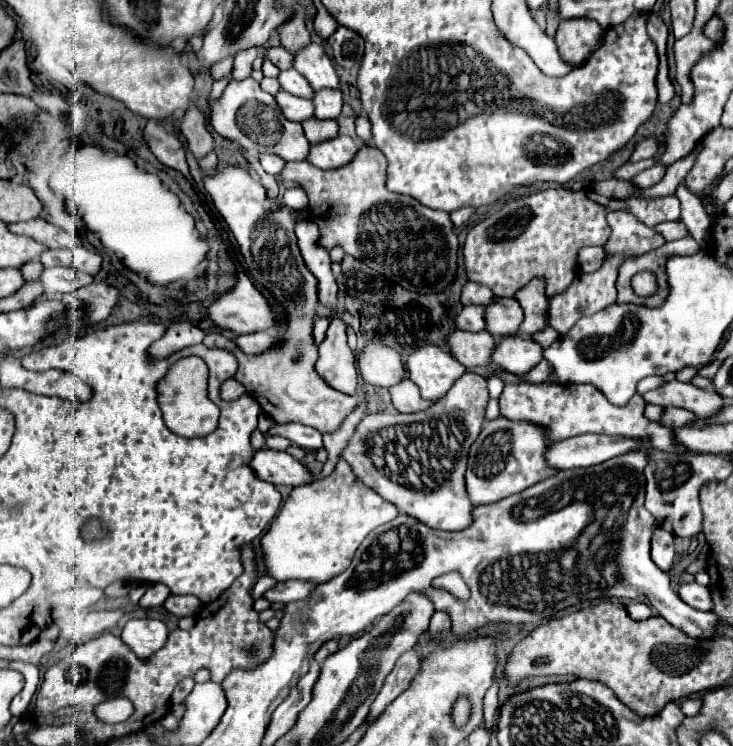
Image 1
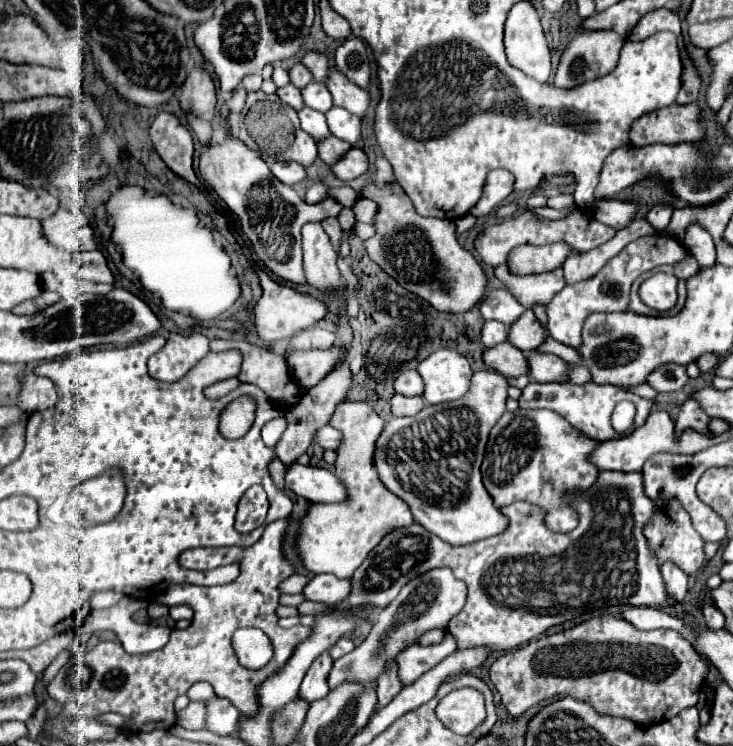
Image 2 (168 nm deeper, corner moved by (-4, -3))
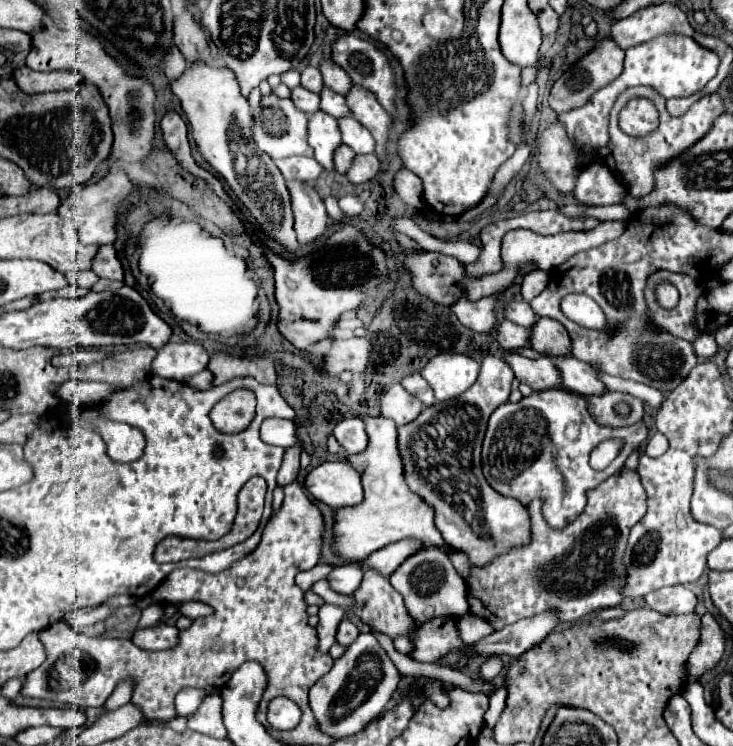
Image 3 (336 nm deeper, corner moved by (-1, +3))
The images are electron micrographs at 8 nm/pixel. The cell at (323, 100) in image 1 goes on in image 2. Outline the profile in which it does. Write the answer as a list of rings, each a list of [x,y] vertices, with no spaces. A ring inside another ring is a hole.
[[[333,106],[329,112],[325,112],[325,116],[327,116],[327,124],[333,136],[347,140],[349,144],[355,144],[355,140],[361,134],[361,120],[357,116],[353,116],[341,106]]]

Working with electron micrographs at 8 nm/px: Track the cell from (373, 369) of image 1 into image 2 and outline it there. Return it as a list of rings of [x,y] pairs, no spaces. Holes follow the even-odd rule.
[[[417,370],[399,372],[399,376],[395,378],[393,386],[395,386],[395,392],[399,392],[403,396],[419,396],[419,394],[423,394],[421,376],[417,374]]]

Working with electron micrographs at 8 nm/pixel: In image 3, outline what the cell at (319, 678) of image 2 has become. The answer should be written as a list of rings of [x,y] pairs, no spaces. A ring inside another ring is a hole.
[[[334,604],[320,606],[320,622],[318,622],[318,638],[320,638],[320,650],[328,650],[336,642],[336,628],[340,620],[344,618],[344,608]]]

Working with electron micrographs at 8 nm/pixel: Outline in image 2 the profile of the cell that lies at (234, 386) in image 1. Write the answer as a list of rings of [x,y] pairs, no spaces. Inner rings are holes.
[[[229,378],[229,380],[223,380],[223,382],[217,382],[217,384],[211,384],[207,390],[205,390],[205,396],[207,398],[221,398],[225,394],[229,394],[231,390],[235,390],[241,382],[237,378]]]

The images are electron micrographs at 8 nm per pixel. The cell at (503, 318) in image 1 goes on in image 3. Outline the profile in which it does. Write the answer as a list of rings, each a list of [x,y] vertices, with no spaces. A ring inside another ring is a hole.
[[[550,318],[538,320],[538,326],[532,326],[530,344],[536,352],[546,356],[572,356],[572,340],[568,330]]]

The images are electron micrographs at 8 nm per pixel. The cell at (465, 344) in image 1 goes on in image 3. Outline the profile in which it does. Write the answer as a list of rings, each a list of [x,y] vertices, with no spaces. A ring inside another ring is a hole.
[[[506,352],[504,358],[512,366],[516,378],[528,384],[532,390],[552,390],[562,386],[560,370],[554,366],[554,360],[548,356],[530,360],[530,358]]]

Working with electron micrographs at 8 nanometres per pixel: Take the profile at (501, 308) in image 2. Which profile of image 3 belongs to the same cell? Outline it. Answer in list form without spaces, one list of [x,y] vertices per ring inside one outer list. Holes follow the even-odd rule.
[[[524,300],[522,302],[510,302],[504,312],[506,312],[506,318],[508,320],[518,322],[520,326],[526,326],[526,328],[534,326],[540,320],[540,316],[536,316],[534,310],[530,308],[530,304],[524,302]]]

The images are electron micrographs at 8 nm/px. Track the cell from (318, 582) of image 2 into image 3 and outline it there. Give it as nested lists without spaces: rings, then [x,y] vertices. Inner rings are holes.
[[[348,562],[342,566],[334,566],[334,570],[328,576],[328,582],[340,594],[354,594],[354,590],[358,590],[362,582],[362,574],[364,570],[360,564]]]

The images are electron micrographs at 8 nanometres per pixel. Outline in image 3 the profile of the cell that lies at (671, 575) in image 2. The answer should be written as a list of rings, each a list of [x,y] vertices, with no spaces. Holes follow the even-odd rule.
[[[668,586],[668,588],[662,588],[662,590],[654,590],[650,594],[644,596],[646,604],[660,612],[660,614],[692,614],[694,608],[696,608],[696,596],[682,588],[682,586]]]

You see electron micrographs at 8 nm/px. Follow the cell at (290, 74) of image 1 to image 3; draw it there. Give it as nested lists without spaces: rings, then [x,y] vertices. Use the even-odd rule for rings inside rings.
[[[324,88],[322,94],[320,94],[320,98],[322,98],[320,108],[322,108],[326,114],[330,114],[330,116],[334,116],[334,118],[350,116],[350,108],[348,108],[346,98],[344,98],[342,94],[334,94],[332,90],[326,90],[326,88]]]

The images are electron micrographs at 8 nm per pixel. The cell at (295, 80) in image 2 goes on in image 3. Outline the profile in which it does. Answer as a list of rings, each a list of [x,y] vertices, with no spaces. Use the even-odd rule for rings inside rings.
[[[306,66],[304,72],[302,72],[302,86],[304,86],[306,90],[312,90],[312,92],[320,94],[322,88],[324,88],[324,82],[322,82],[322,74],[320,74],[320,70],[314,68],[314,66]]]

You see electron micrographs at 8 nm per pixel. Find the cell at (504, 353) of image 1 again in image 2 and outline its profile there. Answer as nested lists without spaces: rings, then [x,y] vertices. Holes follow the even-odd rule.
[[[531,350],[525,352],[525,358],[533,382],[563,382],[567,376],[567,364],[555,354]]]

